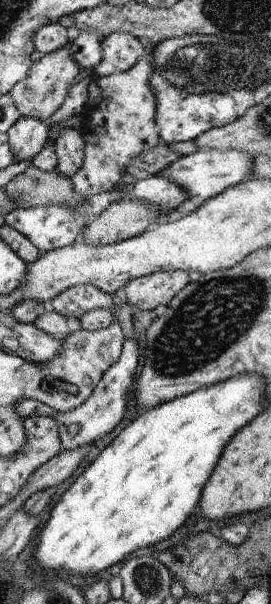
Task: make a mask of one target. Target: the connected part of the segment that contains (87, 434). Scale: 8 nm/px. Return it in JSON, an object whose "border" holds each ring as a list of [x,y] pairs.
{"border":[[[127,340],[122,347],[122,355],[118,359],[118,362],[114,363],[103,374],[102,381],[98,383],[97,389],[94,390],[94,393],[81,406],[71,411],[61,412],[49,407],[47,404],[41,403],[39,400],[25,400],[16,404],[17,410],[25,418],[49,416],[56,420],[63,451],[87,447],[93,441],[97,441],[110,431],[113,431],[115,425],[125,415],[129,393],[133,389],[133,375],[135,375],[135,369],[137,369],[137,361],[139,361],[137,345],[133,341]]]}

